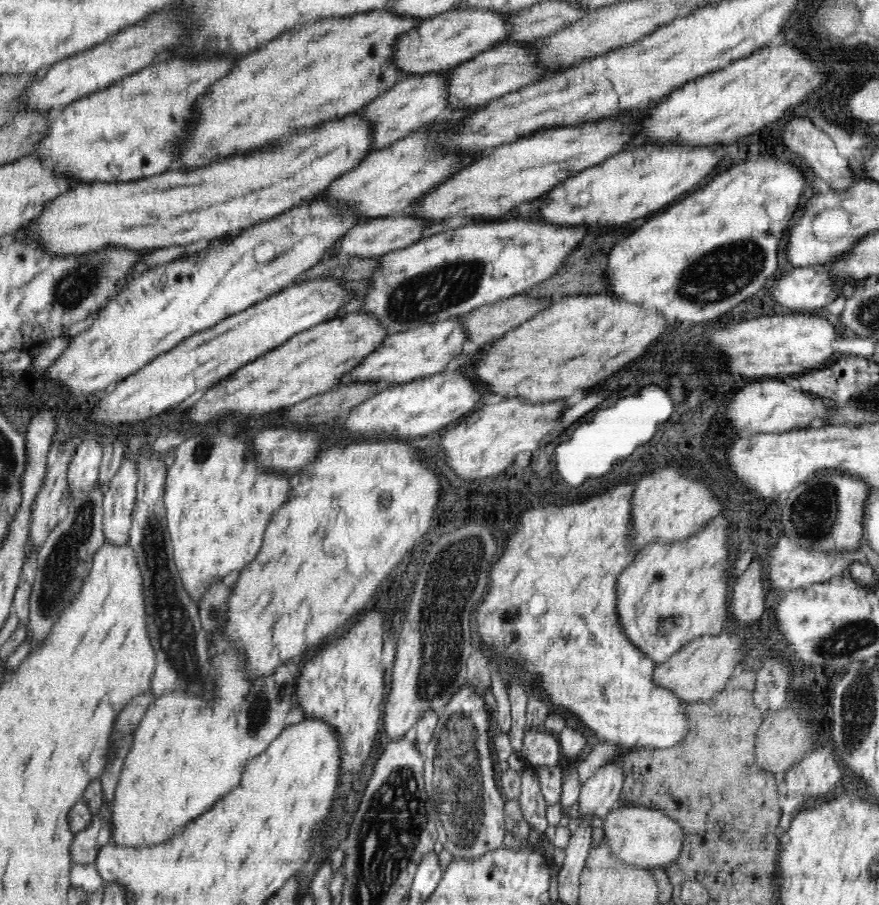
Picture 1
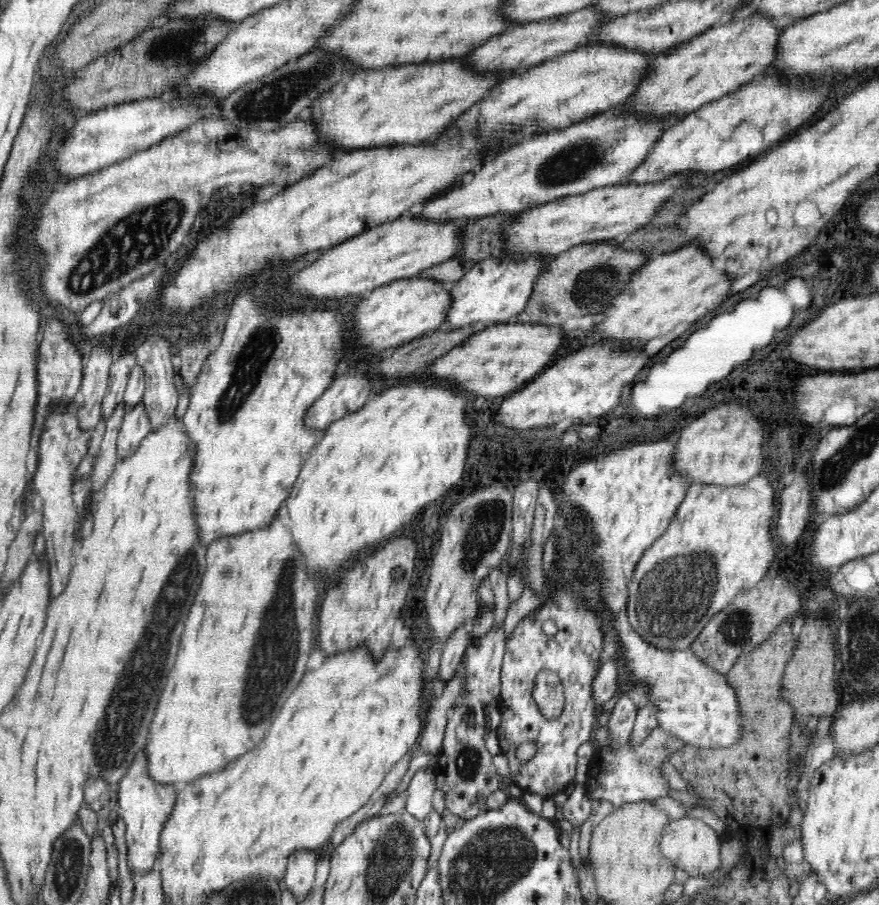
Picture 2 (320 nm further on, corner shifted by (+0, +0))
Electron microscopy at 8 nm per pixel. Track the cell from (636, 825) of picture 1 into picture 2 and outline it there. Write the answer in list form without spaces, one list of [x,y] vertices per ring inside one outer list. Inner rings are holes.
[[[684,817],[669,819],[664,832],[659,836],[659,852],[674,866],[685,870],[689,876],[702,876],[716,872],[720,868],[721,837],[700,819]]]

